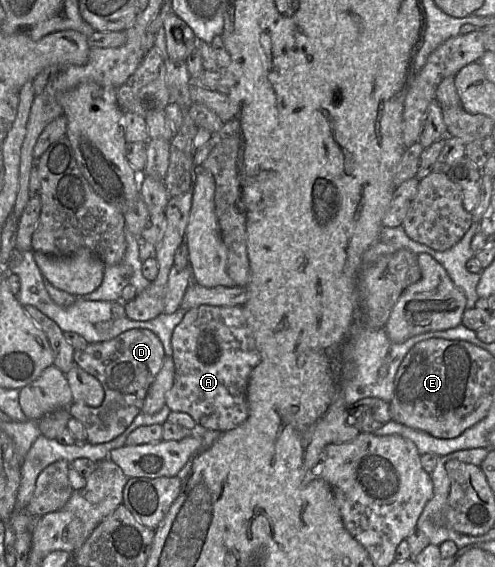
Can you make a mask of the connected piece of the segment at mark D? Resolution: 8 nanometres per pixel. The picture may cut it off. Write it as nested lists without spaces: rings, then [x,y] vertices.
[[[144,328],[129,329],[108,341],[89,343],[86,348],[75,350],[75,363],[94,376],[105,393],[103,402],[97,407],[80,402],[72,402],[68,407],[71,416],[84,425],[88,443],[106,443],[125,431],[141,412],[148,389],[162,366],[164,356],[164,347],[158,336]]]

